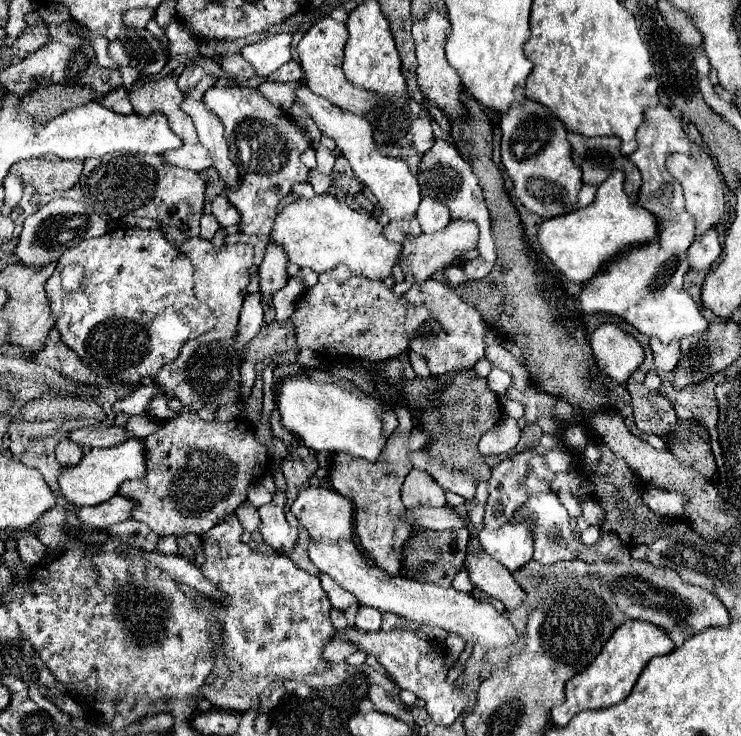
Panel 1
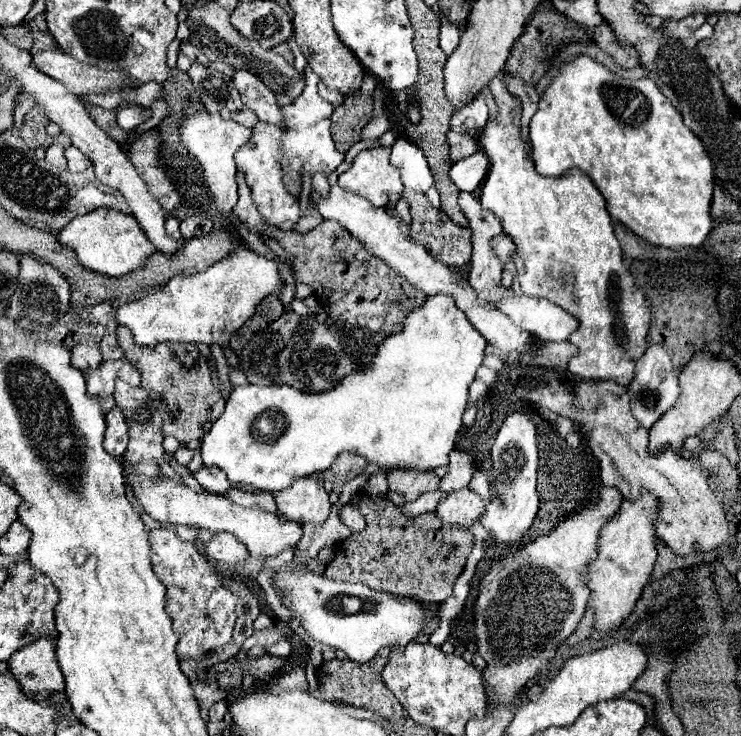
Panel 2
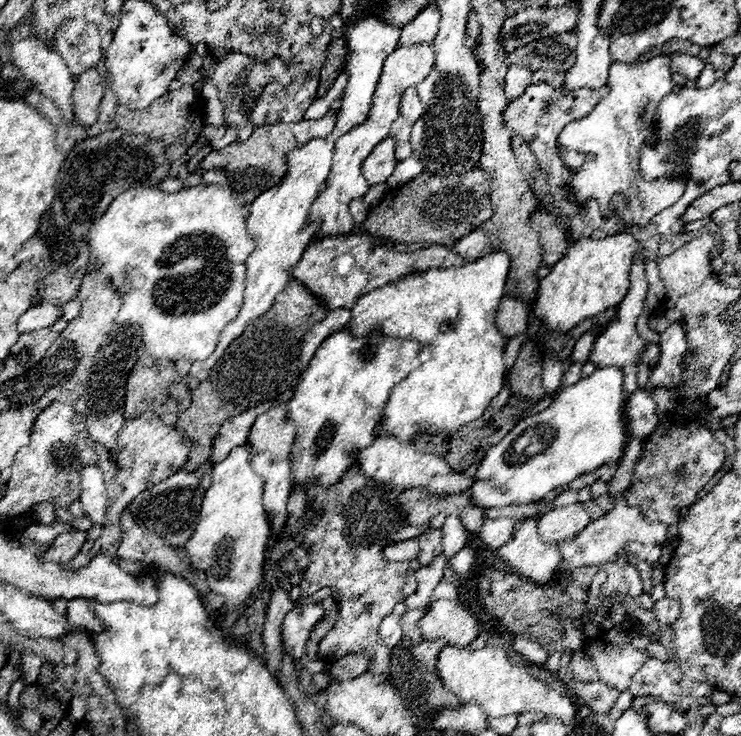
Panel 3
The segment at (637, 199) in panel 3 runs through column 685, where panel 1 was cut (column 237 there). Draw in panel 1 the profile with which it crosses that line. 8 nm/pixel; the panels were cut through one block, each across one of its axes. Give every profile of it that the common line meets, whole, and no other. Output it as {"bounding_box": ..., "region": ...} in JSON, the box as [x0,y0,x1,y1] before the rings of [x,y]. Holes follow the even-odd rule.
{"bounding_box":[182,96,240,192],"region":[[[190,96],[184,98],[182,110],[194,120],[200,142],[210,150],[210,154],[214,158],[214,168],[218,170],[218,174],[224,182],[224,190],[226,192],[228,190],[238,190],[238,184],[240,184],[238,170],[228,158],[228,142],[224,138],[222,122],[216,118],[216,114],[212,114],[202,104],[202,100],[194,100]]]}

